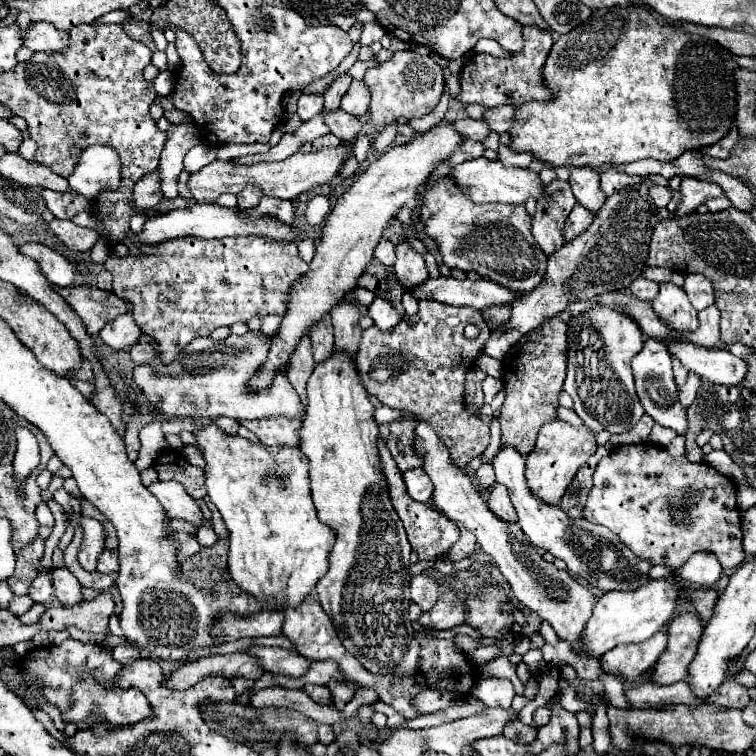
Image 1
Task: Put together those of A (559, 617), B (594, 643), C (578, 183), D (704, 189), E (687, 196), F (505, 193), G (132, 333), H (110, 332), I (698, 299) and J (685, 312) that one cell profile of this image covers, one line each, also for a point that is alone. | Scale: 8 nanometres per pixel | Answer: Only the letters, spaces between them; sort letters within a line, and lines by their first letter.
A
B
C
D E
F
G H
I
J

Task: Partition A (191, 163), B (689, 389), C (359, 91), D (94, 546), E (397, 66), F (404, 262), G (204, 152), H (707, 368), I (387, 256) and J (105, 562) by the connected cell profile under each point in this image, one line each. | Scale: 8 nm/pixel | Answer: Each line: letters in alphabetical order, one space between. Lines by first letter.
A G
B
C
D
E
F
H
I
J

